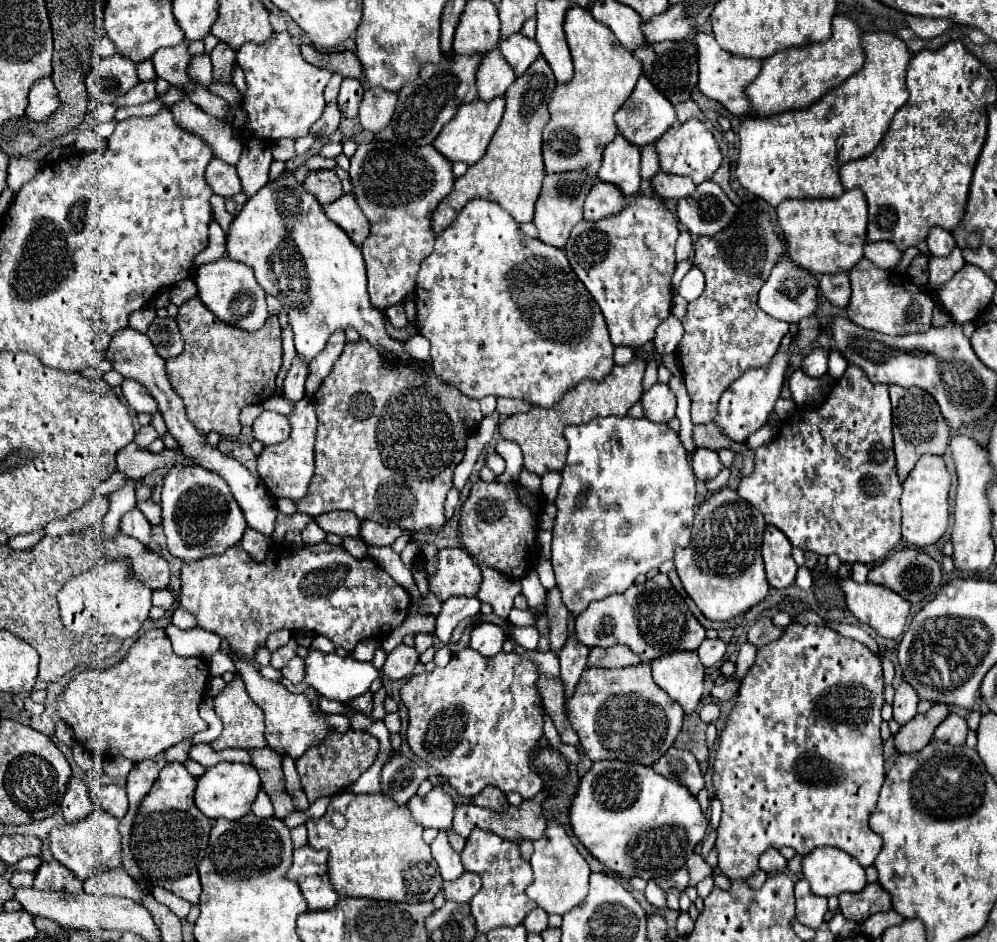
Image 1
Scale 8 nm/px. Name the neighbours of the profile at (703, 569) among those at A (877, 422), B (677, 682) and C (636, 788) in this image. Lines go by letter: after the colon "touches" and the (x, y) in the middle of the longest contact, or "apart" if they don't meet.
A: touches (752, 505)
B: apart
C: apart

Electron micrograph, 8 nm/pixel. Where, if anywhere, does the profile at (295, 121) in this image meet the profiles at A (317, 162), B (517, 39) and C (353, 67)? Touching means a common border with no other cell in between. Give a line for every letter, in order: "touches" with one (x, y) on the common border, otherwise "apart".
A: apart
B: apart
C: touches (312, 63)

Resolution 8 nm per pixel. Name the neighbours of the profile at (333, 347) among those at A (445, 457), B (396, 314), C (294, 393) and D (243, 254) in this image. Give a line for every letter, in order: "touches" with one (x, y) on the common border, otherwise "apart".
A: touches (330, 371)
B: apart
C: touches (306, 381)
D: touches (325, 344)

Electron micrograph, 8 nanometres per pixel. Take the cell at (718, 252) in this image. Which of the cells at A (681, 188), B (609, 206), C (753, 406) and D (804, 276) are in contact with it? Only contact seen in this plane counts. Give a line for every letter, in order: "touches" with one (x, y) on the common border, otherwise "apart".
A: apart
B: apart
C: touches (740, 377)
D: touches (759, 290)

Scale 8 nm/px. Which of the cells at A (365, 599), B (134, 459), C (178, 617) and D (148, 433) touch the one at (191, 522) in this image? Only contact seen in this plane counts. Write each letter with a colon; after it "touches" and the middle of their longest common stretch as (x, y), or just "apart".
A: touches (211, 555)
B: touches (182, 464)
C: apart
D: apart

